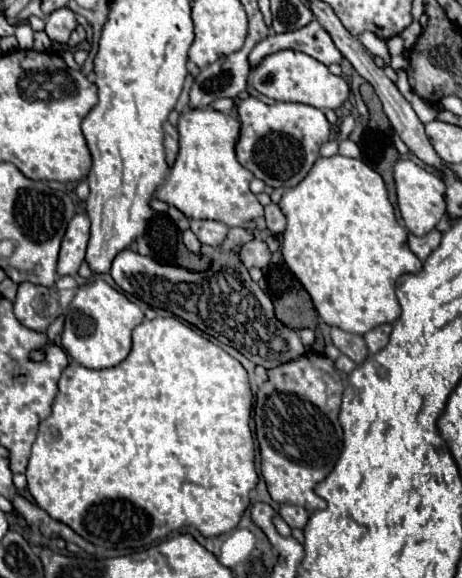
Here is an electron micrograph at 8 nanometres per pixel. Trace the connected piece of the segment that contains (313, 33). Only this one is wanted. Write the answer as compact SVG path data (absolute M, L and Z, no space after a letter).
M318 21L308 23L302 29L290 31L290 33L276 33L276 35L268 35L266 39L262 39L252 51L250 51L250 69L254 69L264 57L282 51L282 49L294 49L294 51L302 51L314 59L318 59L324 65L332 65L332 63L340 63L342 61L342 53L336 49L332 37L326 33L326 29L322 29L322 25L318 25Z

